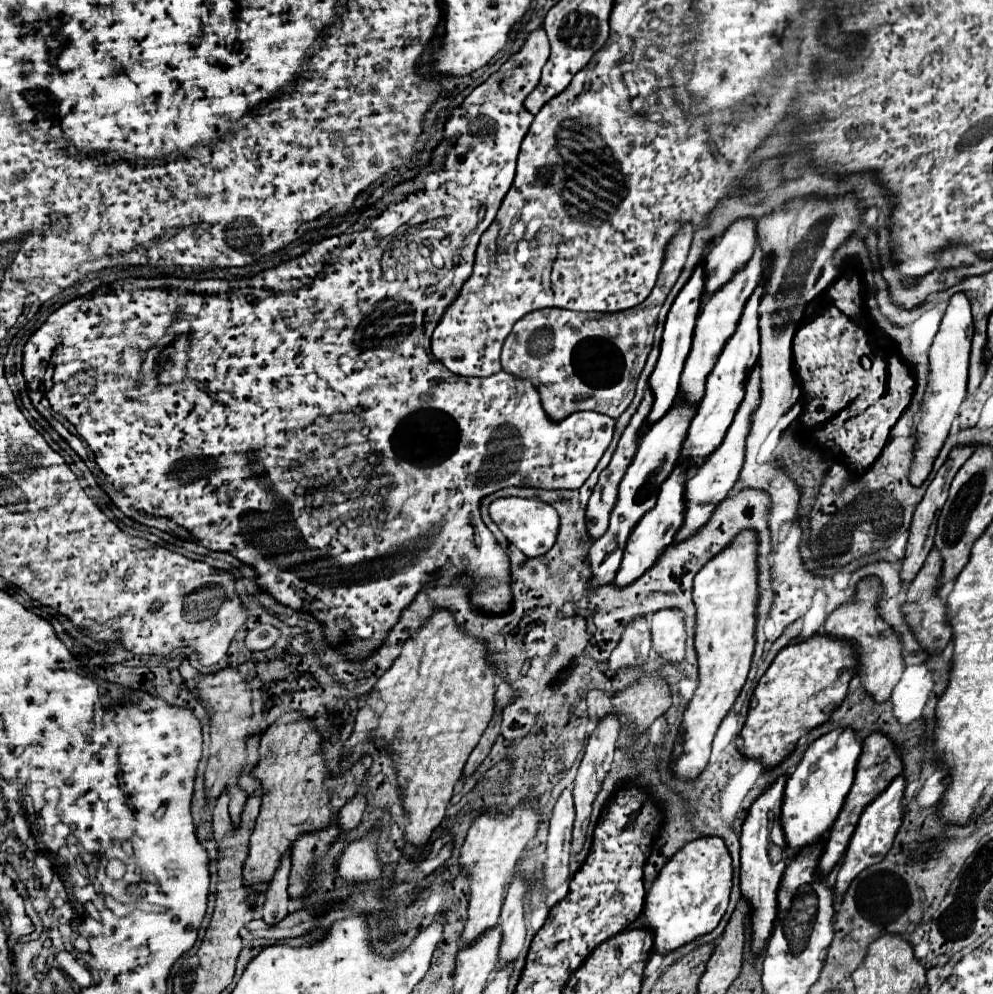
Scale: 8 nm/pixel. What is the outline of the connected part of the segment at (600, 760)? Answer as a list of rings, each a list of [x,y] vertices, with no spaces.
[[[609,715],[609,719],[603,719],[601,723],[597,723],[595,733],[587,741],[585,755],[583,755],[583,761],[579,765],[579,771],[577,771],[577,777],[575,777],[575,783],[573,783],[573,799],[575,799],[575,811],[577,811],[575,827],[573,827],[573,843],[575,845],[585,843],[587,827],[589,827],[589,819],[591,819],[591,809],[593,809],[593,801],[595,801],[597,793],[601,791],[605,775],[611,771],[617,735],[619,735],[619,723],[617,723],[617,719],[613,719],[613,715]]]

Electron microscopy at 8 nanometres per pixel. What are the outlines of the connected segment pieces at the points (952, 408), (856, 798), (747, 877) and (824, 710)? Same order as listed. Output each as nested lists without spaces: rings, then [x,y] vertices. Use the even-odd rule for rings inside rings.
[[[961,293],[953,295],[943,321],[939,325],[939,333],[929,349],[929,379],[923,397],[923,409],[919,415],[919,423],[915,427],[915,447],[913,447],[913,463],[909,469],[909,483],[919,487],[927,479],[933,469],[933,461],[939,455],[953,419],[957,417],[959,405],[967,393],[967,369],[969,369],[969,351],[971,351],[971,337],[973,337],[973,319],[969,299]]]
[[[877,733],[869,735],[869,739],[865,739],[865,743],[863,743],[863,751],[861,751],[859,761],[857,761],[853,787],[851,787],[845,803],[843,803],[843,809],[841,809],[835,825],[833,825],[831,831],[829,831],[825,849],[823,849],[823,853],[821,853],[821,861],[819,861],[819,865],[817,865],[817,875],[819,875],[819,877],[827,877],[827,875],[833,871],[833,867],[839,863],[839,859],[843,857],[843,853],[845,853],[845,849],[847,849],[847,845],[849,845],[849,839],[851,839],[851,835],[853,835],[853,831],[855,831],[855,825],[857,825],[863,809],[865,809],[877,795],[881,795],[881,793],[889,787],[889,783],[891,783],[901,771],[903,771],[903,763],[901,763],[901,759],[899,759],[897,751],[893,751],[893,743],[889,743],[889,739],[881,739],[881,735],[877,735]]]
[[[779,777],[753,805],[751,811],[743,823],[741,831],[741,893],[749,903],[751,909],[751,929],[753,929],[753,941],[751,949],[755,955],[761,955],[763,949],[767,947],[769,935],[773,933],[773,923],[777,917],[777,891],[779,891],[779,881],[785,871],[785,859],[787,859],[787,847],[785,847],[785,837],[781,829],[781,799],[783,799],[783,789],[785,789],[787,777]],[[769,843],[779,845],[783,849],[783,857],[779,863],[771,863],[769,859]]]
[[[813,635],[803,643],[793,643],[781,649],[753,693],[757,705],[749,711],[741,729],[741,755],[747,759],[759,759],[765,769],[783,763],[793,753],[797,741],[811,729],[823,725],[833,709],[841,705],[849,681],[855,675],[855,665],[853,645],[841,643],[841,639],[829,639],[829,635]]]

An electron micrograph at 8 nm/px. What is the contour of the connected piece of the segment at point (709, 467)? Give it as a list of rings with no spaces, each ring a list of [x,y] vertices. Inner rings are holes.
[[[755,367],[751,371],[751,377],[749,377],[749,383],[747,383],[747,389],[745,389],[745,399],[721,443],[721,447],[709,455],[709,459],[705,459],[703,467],[695,469],[689,479],[685,481],[685,519],[683,519],[683,525],[681,529],[677,531],[673,543],[681,543],[689,537],[693,537],[711,517],[713,509],[717,507],[717,503],[721,503],[721,499],[727,497],[727,493],[733,489],[735,481],[737,481],[737,475],[743,467],[743,457],[745,457],[745,435],[749,431],[749,415],[753,413],[753,407],[757,407],[757,399],[761,399],[761,393],[759,393],[759,367]]]

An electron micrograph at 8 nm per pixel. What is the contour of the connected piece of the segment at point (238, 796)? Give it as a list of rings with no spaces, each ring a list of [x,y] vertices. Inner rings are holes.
[[[231,787],[229,815],[231,815],[231,821],[233,821],[233,825],[235,825],[235,827],[237,827],[237,825],[239,825],[239,821],[241,821],[241,811],[243,811],[243,807],[245,807],[245,801],[247,801],[245,793],[243,793],[241,789],[237,789],[237,787]]]

